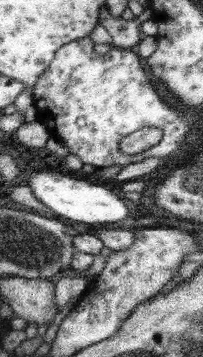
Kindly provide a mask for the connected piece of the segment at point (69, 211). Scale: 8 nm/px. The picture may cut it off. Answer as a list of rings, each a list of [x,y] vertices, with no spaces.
[[[31,172],[27,176],[27,188],[37,196],[39,202],[43,202],[51,212],[61,216],[63,222],[85,222],[85,224],[97,224],[99,226],[121,226],[131,216],[131,202],[115,196],[111,190],[99,184],[91,184],[85,180],[75,180],[69,176],[63,176],[59,172]]]

